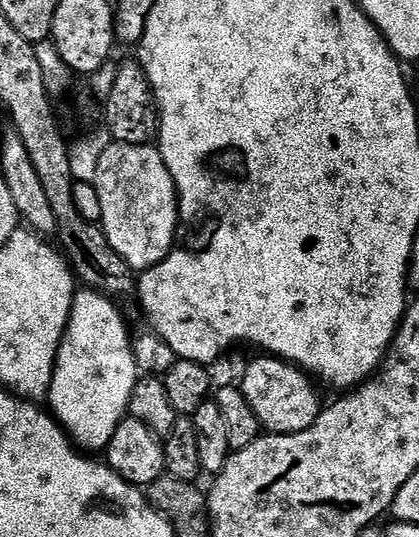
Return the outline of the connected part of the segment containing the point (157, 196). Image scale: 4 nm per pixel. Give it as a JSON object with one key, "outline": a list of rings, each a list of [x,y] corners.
{"outline":[[[108,143],[97,162],[93,183],[101,202],[98,223],[105,238],[109,238],[109,246],[113,246],[113,250],[117,250],[127,265],[139,274],[161,263],[175,244],[179,193],[158,147],[154,143]]]}

